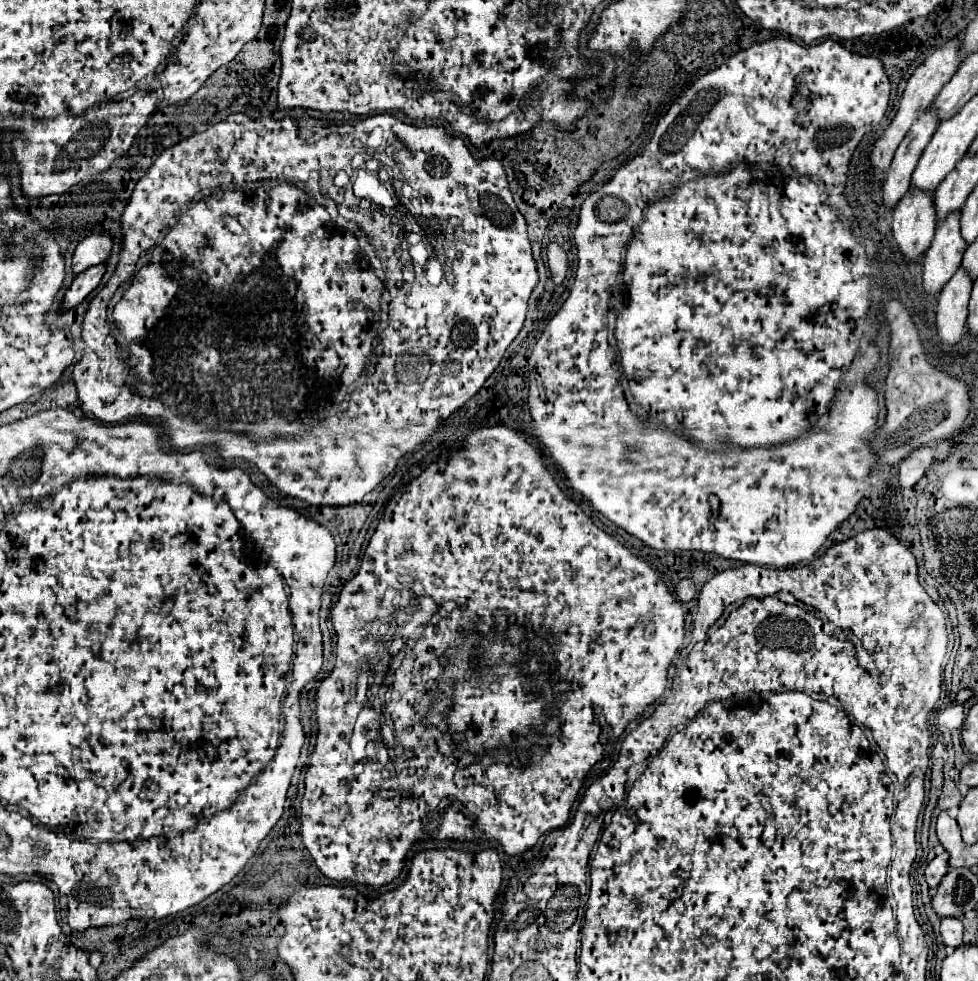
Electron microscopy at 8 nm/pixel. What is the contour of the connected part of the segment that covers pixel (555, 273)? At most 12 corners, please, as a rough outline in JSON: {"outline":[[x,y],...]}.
{"outline":[[558,243],[548,245],[552,281],[560,285],[566,277],[568,259]]}

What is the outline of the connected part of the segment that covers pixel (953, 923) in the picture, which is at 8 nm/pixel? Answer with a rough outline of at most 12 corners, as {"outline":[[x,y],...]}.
{"outline":[[944,917],[940,935],[946,947],[962,945],[962,921]]}

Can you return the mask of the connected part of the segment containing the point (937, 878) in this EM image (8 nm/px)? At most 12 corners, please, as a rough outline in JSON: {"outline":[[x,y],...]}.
{"outline":[[940,853],[928,863],[924,873],[930,887],[938,887],[948,871],[948,853]]}

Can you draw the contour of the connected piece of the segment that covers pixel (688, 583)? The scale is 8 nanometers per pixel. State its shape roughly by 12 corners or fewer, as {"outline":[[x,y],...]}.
{"outline":[[682,579],[676,595],[682,603],[692,601],[696,589],[692,579]]}

